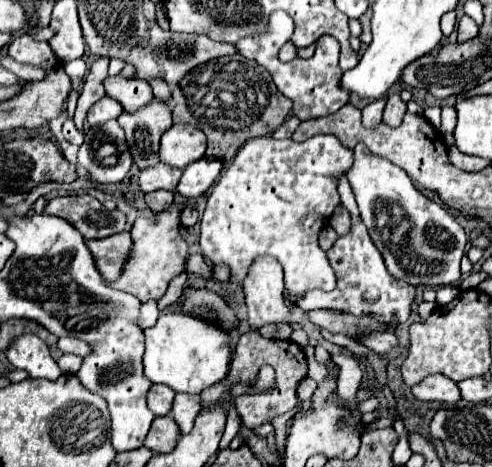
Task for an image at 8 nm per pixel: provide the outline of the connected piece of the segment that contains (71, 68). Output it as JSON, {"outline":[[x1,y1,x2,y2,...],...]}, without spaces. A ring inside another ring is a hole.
{"outline":[[82,58,72,60,72,62,68,62,68,64,64,66,64,70,66,70,66,74,68,74,70,78,84,78,84,74,86,74,86,62,84,62]]}

